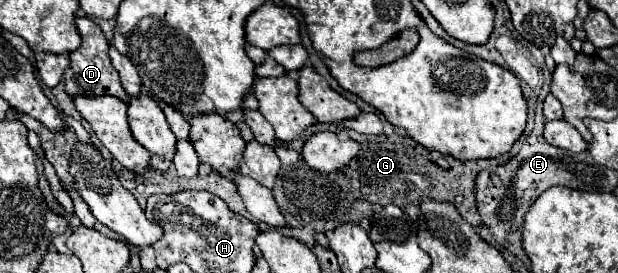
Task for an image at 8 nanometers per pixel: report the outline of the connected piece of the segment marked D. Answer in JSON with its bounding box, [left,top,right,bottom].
[64,17,130,103]

